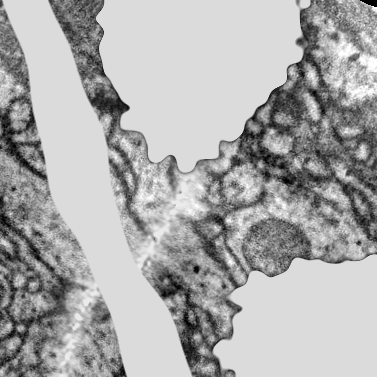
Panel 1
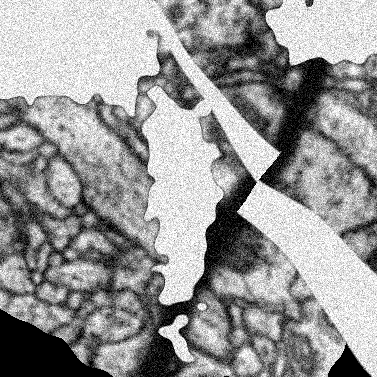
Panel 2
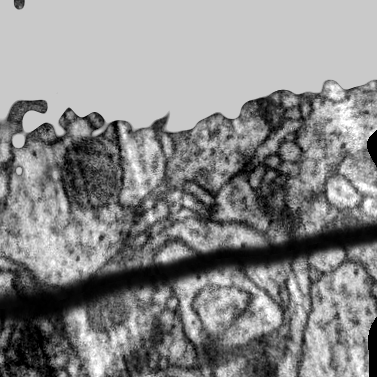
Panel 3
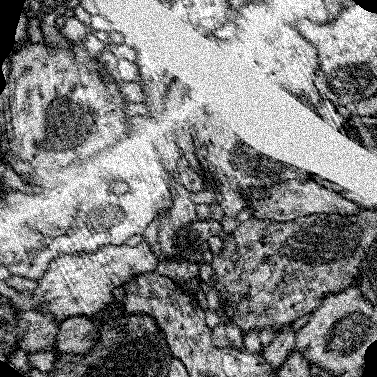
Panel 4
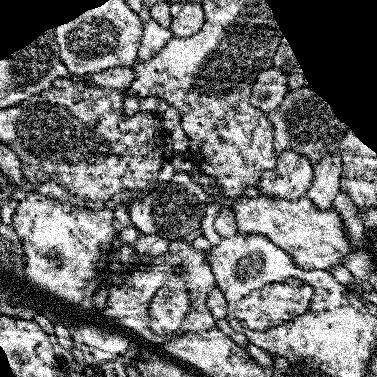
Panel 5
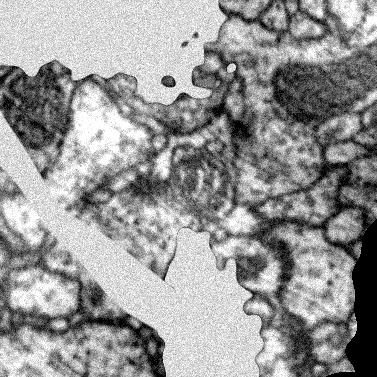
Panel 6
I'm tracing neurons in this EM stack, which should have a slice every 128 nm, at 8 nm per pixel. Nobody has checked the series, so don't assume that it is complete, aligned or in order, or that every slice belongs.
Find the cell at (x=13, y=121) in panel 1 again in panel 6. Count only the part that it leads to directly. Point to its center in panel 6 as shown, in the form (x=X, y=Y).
(x=346, y=226)

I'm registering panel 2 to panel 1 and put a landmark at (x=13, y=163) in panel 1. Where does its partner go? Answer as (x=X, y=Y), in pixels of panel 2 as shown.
(x=83, y=124)

